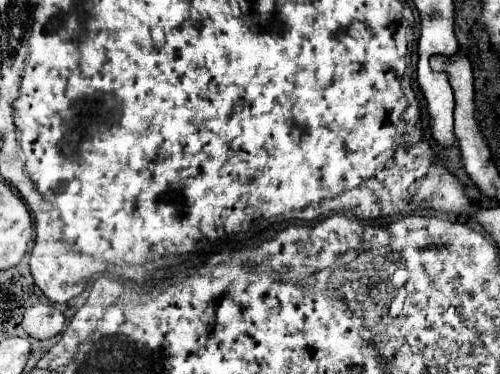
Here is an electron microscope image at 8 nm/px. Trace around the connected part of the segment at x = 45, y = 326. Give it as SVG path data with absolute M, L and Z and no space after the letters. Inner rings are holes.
M45 302L33 304L23 314L25 332L37 340L45 340L59 334L63 326L65 326L65 316L61 314L61 310Z

